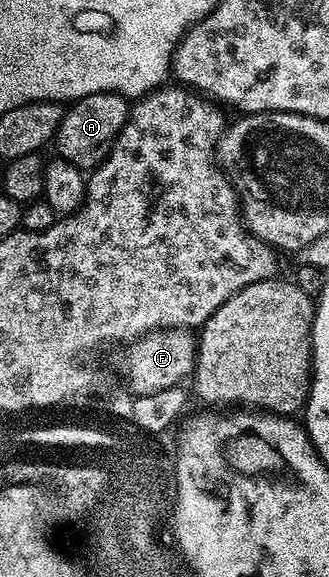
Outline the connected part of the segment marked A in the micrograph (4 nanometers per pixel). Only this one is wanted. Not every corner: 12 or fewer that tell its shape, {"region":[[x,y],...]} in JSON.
{"region":[[98,92],[63,111],[55,153],[85,172],[111,152],[129,99]]}

